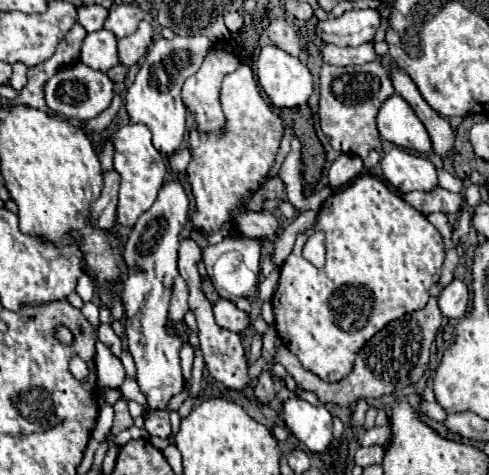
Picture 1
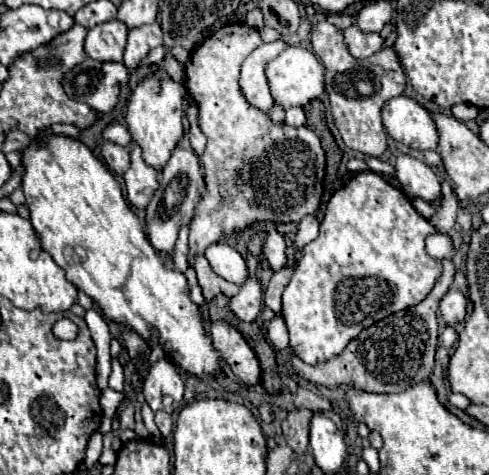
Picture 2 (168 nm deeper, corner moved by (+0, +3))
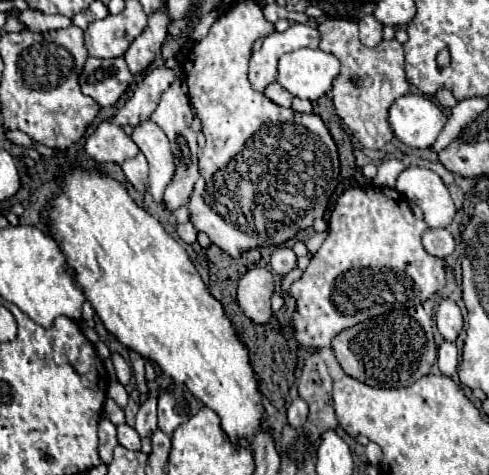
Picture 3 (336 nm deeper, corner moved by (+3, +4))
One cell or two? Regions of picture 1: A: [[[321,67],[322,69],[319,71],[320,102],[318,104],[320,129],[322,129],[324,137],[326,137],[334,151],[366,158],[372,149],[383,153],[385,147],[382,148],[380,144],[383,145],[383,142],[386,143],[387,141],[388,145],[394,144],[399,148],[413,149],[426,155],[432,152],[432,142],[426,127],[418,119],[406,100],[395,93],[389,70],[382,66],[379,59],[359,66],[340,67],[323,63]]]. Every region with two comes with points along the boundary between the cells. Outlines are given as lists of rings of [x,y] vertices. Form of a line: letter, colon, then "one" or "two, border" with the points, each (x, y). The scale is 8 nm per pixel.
A: two, border (394, 91), (379, 107), (375, 116), (377, 131), (383, 141)

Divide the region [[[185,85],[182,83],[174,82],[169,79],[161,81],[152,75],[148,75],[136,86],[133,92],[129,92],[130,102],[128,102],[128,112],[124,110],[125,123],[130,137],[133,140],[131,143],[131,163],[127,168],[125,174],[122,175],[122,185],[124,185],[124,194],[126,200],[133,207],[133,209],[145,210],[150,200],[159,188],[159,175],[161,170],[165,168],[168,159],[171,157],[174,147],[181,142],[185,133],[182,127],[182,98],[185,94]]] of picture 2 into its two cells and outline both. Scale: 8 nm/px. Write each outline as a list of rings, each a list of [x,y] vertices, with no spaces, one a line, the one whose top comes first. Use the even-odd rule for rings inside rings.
[[[153,74],[139,82],[133,92],[129,92],[132,98],[128,102],[128,112],[125,110],[123,112],[127,130],[133,143],[140,146],[144,162],[152,166],[159,174],[185,133],[182,127],[182,98],[185,92],[184,84],[171,79],[161,81]]]
[[[131,143],[131,163],[122,175],[126,200],[133,209],[145,210],[159,188],[159,173],[144,162],[142,150]]]

